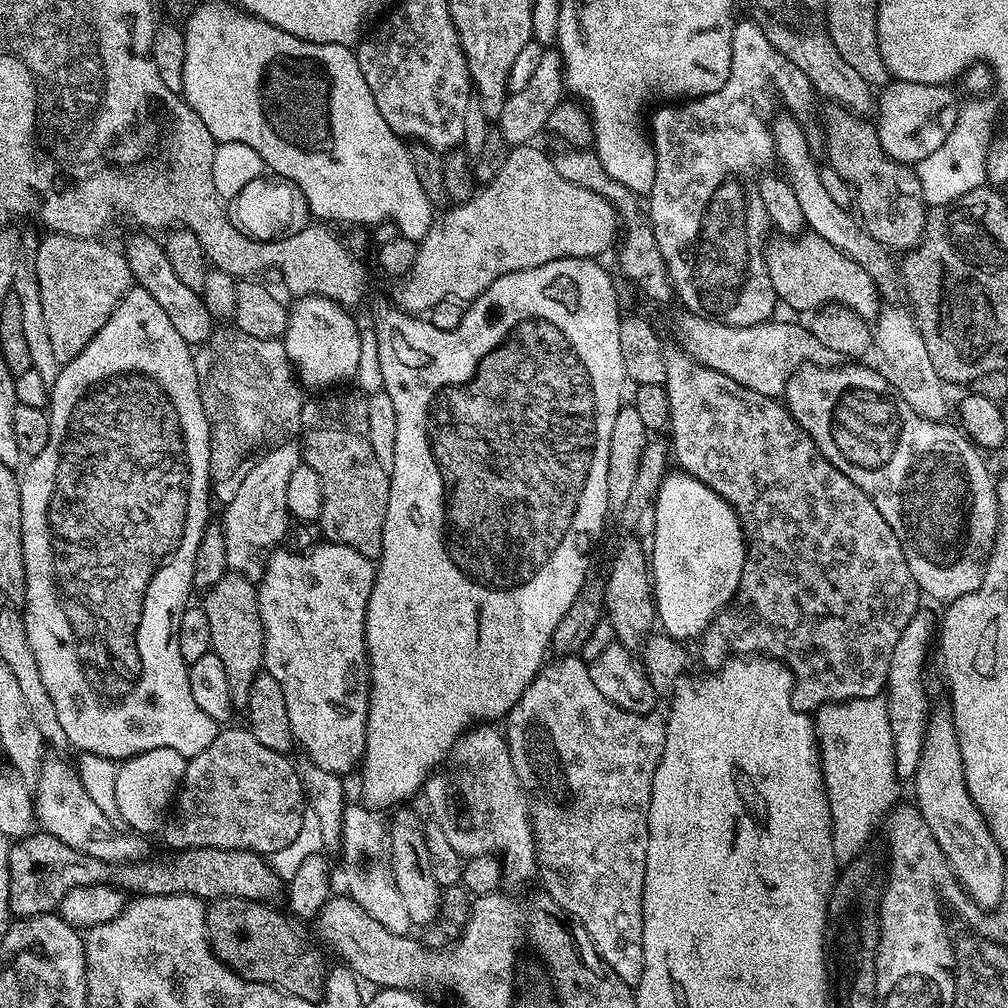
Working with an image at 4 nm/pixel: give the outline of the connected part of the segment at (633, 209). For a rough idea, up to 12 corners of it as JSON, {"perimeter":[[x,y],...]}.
{"perimeter":[[595,151],[555,153],[558,174],[612,203],[620,272],[652,300],[673,299],[666,262],[637,197]]}

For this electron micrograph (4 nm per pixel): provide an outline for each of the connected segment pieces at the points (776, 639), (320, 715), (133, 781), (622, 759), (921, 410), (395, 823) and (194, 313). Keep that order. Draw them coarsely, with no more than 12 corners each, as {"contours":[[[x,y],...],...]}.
{"contours":[[[665,343],[670,449],[736,511],[705,669],[871,700],[922,593],[779,399]],[[350,546],[269,555],[264,666],[292,738],[345,774],[364,759],[366,606]],[[159,748],[117,767],[118,816],[161,831],[186,757]],[[579,655],[506,717],[538,880],[642,978],[659,711]],[[881,307],[874,348],[899,399],[939,421],[946,385],[915,319]],[[391,813],[392,873],[413,925],[441,919],[425,825]],[[148,234],[126,247],[133,281],[188,345],[214,331],[203,295],[174,274]]]}

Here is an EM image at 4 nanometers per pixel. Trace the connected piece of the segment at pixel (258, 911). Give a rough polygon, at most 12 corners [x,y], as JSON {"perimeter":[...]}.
{"perimeter":[[222,896],[204,917],[245,980],[319,1001],[326,963],[272,906]]}

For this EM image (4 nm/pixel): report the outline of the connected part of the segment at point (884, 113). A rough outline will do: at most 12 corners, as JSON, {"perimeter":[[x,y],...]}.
{"perimeter":[[897,78],[878,92],[884,153],[915,166],[961,113],[947,84]]}

